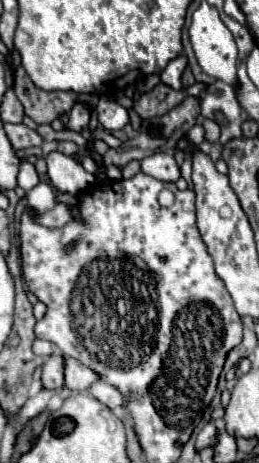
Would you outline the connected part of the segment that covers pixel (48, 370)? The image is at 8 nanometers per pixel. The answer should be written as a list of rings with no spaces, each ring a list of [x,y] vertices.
[[[52,355],[42,367],[42,385],[46,389],[60,389],[64,385],[62,375],[62,355]]]

